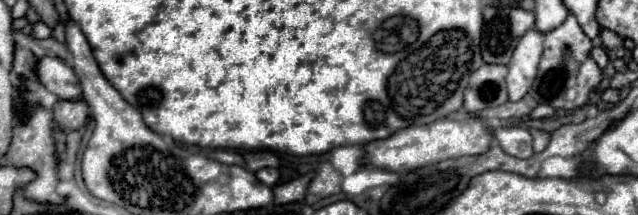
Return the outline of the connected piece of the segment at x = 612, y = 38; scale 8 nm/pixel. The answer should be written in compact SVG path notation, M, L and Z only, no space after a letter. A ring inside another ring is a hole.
M602 30L600 32L600 38L602 38L602 46L604 48L618 48L618 46L622 46L622 38L616 34L616 32L612 32L612 30Z

